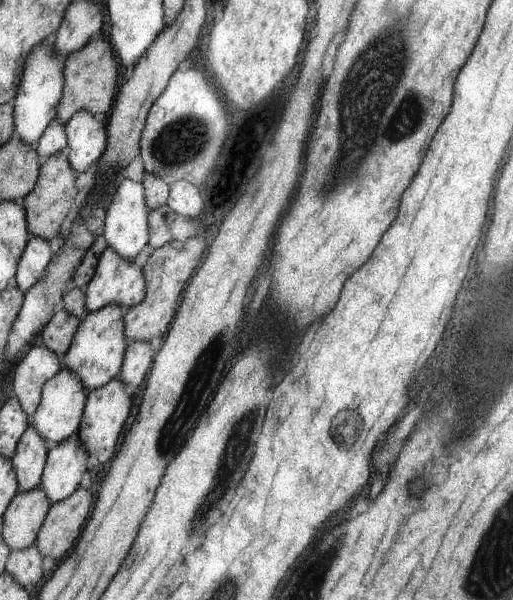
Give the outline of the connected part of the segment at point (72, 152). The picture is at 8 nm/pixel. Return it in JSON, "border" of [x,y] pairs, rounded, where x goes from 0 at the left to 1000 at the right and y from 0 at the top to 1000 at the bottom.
{"border":[[[175,185],[152,187],[127,207],[133,262],[148,287],[172,283],[209,250],[207,215]]]}

